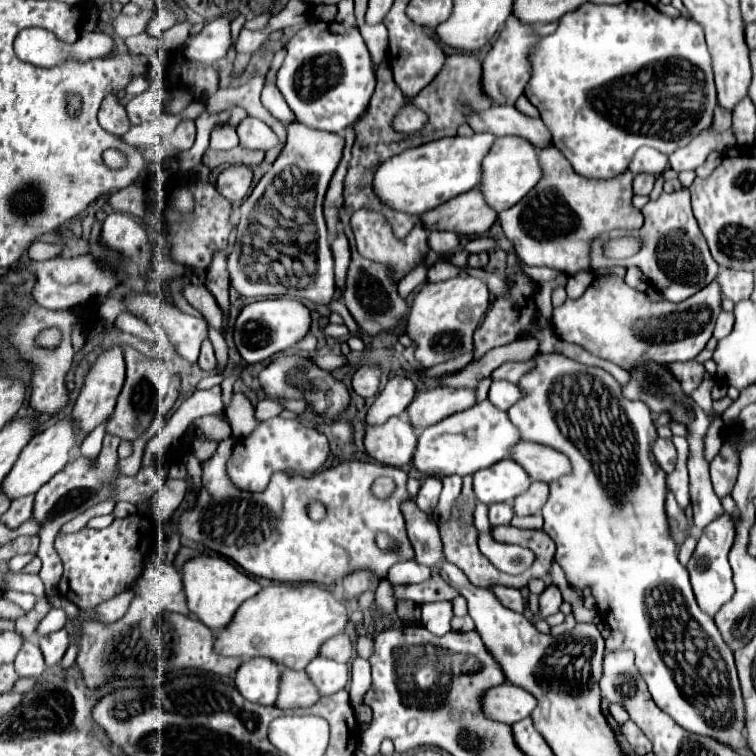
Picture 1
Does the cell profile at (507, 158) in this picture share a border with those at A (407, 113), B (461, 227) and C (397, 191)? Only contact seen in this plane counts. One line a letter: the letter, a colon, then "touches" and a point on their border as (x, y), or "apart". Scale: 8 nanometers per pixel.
A: apart
B: touches (487, 202)
C: touches (482, 162)

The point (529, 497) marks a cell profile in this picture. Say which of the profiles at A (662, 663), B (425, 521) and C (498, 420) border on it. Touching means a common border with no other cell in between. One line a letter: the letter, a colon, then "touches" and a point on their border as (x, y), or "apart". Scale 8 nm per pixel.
A: touches (547, 498)
B: apart
C: apart

